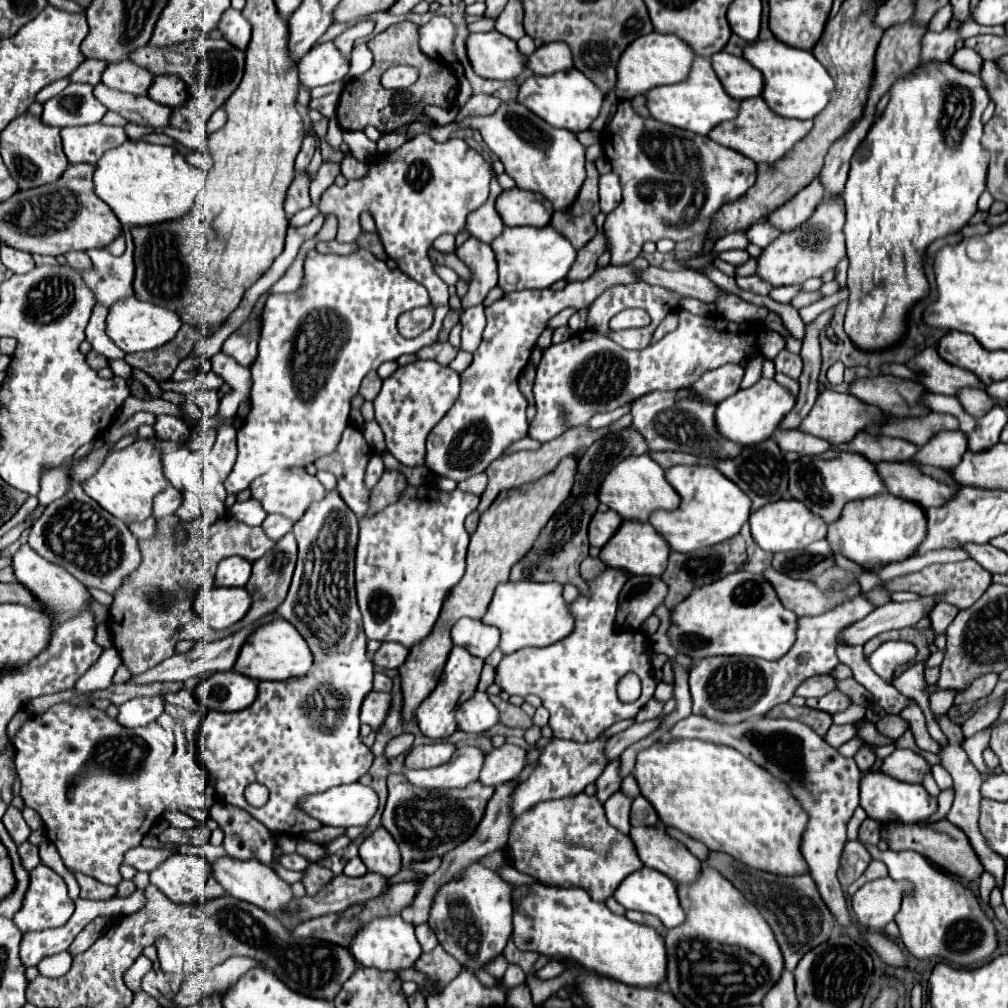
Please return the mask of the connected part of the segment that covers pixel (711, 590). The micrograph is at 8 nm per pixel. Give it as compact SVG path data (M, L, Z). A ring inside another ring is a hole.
M735 571L707 587L691 591L671 613L669 637L679 653L691 659L713 655L749 655L761 659L779 659L795 643L797 615L785 609L779 595L763 575Z

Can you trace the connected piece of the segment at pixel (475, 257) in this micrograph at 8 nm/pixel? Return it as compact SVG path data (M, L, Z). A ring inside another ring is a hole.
M471 237L456 249L459 259L463 259L473 271L473 279L469 285L469 295L463 299L463 309L483 303L487 293L498 283L498 267L495 253L487 243Z

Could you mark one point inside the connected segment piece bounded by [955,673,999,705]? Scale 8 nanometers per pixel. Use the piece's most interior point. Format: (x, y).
(983, 686)

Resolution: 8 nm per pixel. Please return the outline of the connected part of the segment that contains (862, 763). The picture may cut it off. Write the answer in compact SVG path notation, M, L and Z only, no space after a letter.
M861 747L857 751L857 767L859 767L859 771L867 773L873 767L873 763L875 763L875 755L867 747Z

